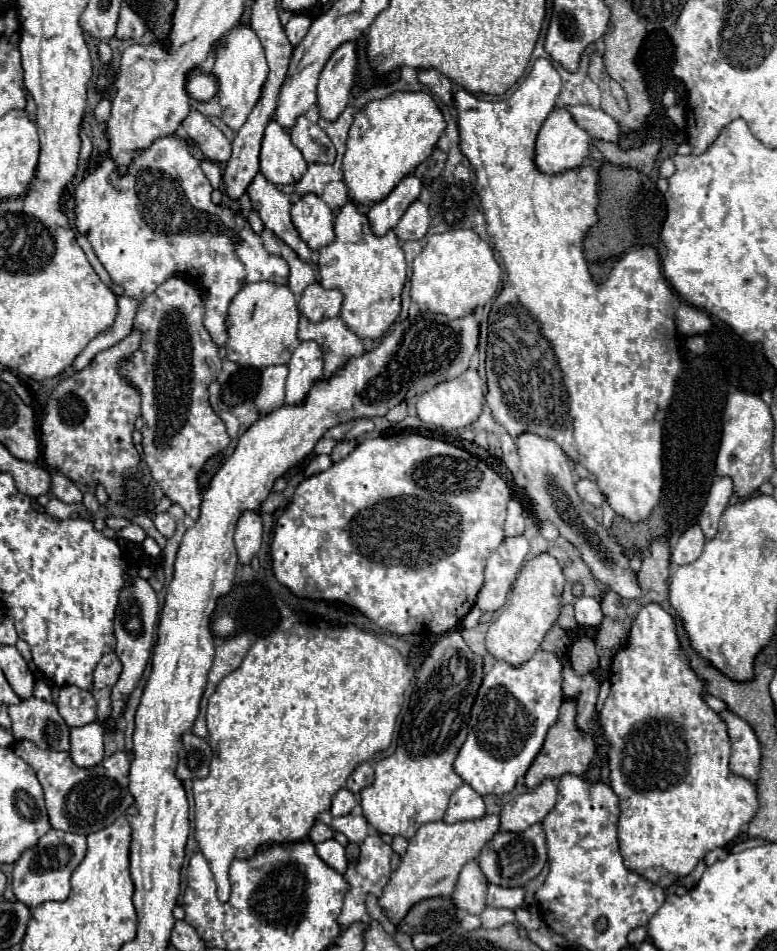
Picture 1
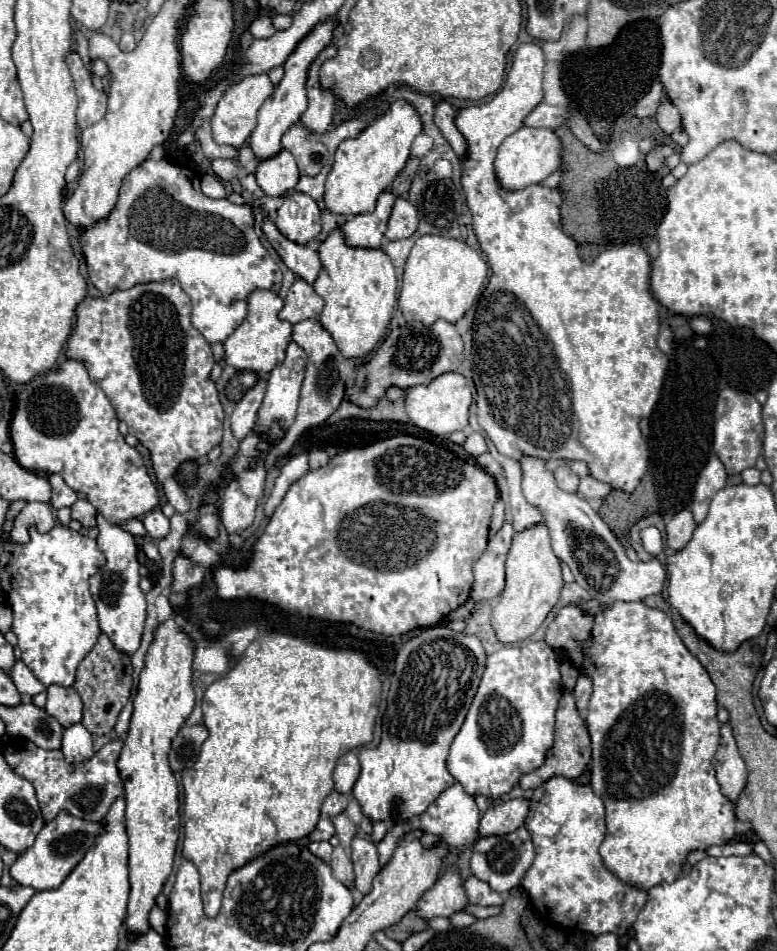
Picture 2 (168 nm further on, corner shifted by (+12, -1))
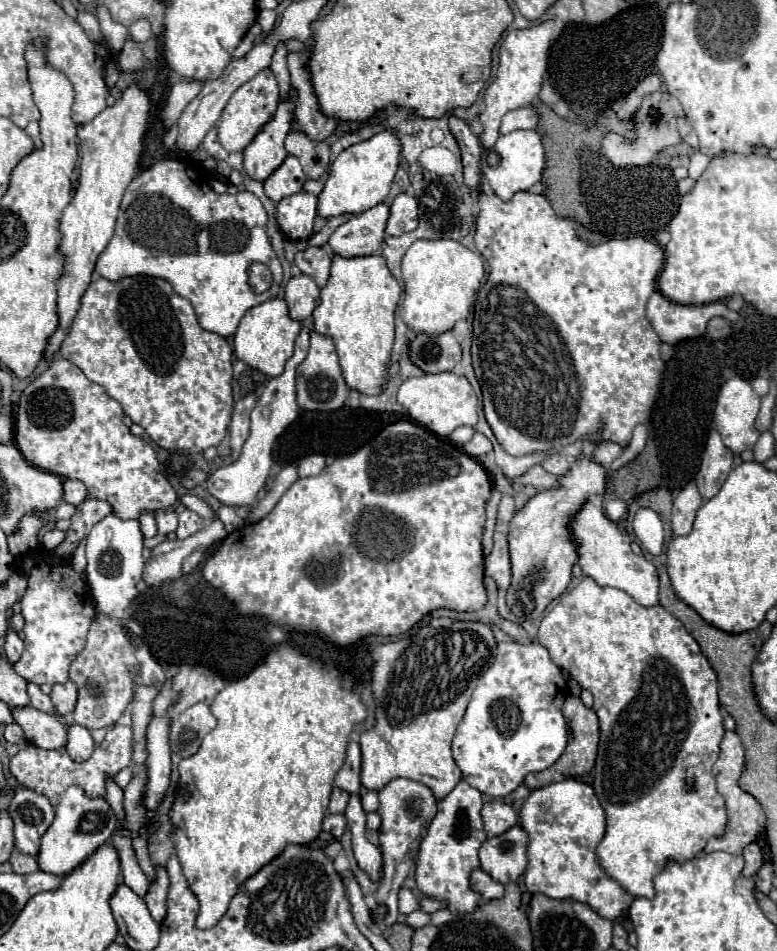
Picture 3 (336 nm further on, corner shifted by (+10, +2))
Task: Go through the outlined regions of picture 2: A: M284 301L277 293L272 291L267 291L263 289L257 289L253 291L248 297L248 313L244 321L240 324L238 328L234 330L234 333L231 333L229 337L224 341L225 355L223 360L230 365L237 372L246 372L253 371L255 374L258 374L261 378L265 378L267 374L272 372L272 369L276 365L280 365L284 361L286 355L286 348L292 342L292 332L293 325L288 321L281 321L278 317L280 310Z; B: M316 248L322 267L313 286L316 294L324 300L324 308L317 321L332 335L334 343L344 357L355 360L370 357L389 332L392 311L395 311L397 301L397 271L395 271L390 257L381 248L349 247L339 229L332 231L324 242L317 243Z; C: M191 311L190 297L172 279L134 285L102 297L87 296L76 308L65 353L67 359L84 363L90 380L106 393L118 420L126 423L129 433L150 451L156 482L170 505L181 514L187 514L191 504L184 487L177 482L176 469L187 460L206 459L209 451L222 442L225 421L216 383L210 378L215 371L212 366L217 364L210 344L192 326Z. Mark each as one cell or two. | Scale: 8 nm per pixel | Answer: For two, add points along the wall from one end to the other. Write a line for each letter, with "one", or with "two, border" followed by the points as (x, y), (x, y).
A: one
B: one
C: one

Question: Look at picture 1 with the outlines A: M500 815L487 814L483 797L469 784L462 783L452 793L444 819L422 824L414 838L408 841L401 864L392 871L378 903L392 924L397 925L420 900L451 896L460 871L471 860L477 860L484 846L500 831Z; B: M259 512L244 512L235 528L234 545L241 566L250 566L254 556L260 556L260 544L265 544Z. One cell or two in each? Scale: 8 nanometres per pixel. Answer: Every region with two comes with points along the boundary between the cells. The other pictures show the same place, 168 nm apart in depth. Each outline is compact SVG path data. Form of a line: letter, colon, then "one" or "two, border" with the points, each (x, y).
A: two, border (486, 814), (473, 819), (462, 819), (452, 822), (442, 819)
B: one

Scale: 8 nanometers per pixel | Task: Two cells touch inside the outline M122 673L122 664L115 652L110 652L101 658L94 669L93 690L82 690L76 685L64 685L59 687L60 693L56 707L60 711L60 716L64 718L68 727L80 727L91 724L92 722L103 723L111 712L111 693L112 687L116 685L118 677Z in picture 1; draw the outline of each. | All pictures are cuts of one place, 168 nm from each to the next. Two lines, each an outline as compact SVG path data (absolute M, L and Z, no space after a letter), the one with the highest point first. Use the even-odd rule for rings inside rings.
M110 652L101 658L94 669L94 683L91 694L97 703L97 721L103 723L111 712L112 687L116 685L122 673L122 664L115 652Z
M76 685L59 687L56 707L68 727L80 727L97 722L97 703L91 691L82 690Z

